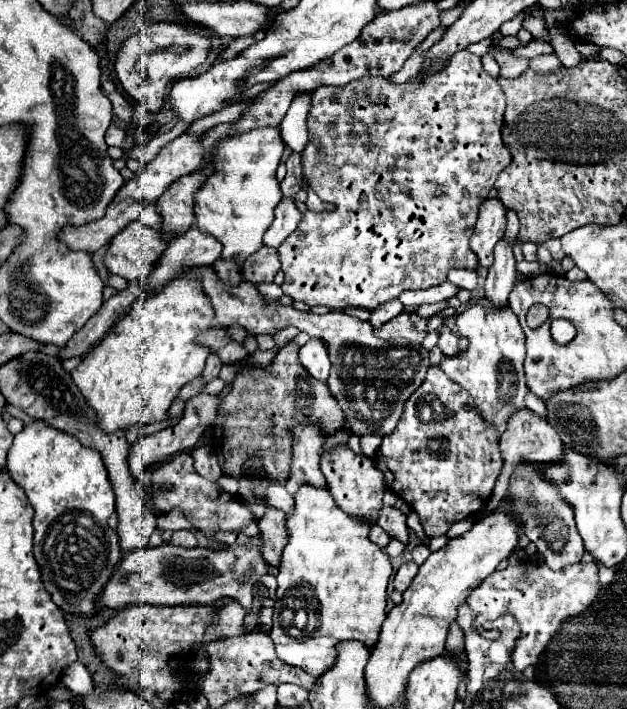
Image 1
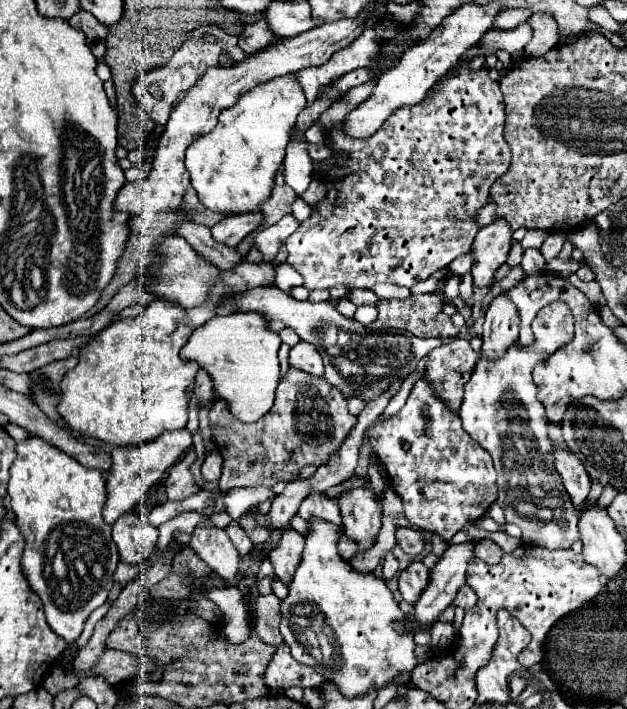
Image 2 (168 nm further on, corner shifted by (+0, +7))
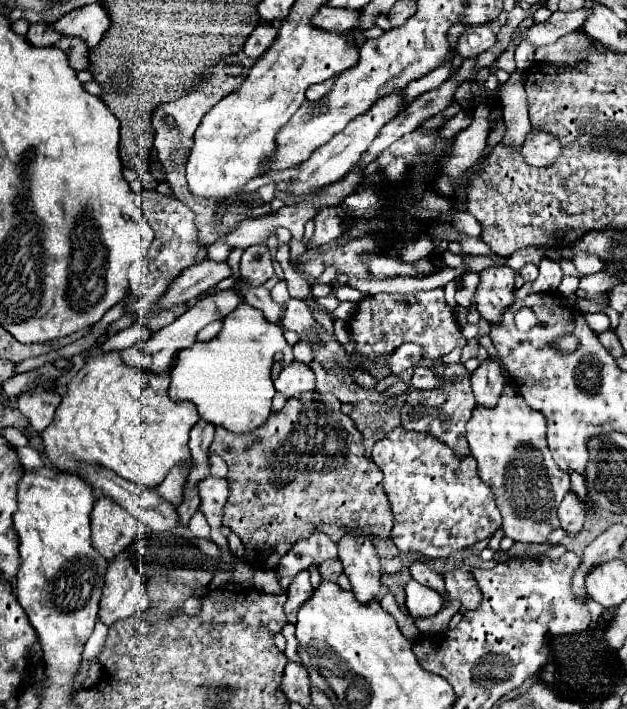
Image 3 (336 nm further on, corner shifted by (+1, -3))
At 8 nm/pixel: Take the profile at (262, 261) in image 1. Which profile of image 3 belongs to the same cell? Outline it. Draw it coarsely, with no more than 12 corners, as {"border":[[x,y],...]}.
{"border":[[241,296],[199,300],[149,340],[121,350],[123,364],[163,374],[197,332],[221,320]]}

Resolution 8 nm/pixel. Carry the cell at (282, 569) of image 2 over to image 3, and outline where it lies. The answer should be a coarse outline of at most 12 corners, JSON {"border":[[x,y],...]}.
{"border":[[299,572],[289,586],[285,616],[297,622],[297,612],[309,600],[309,572]]}

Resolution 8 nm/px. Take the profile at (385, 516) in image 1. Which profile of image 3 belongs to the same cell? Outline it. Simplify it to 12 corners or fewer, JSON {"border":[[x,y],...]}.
{"border":[[415,562],[409,572],[419,584],[445,596],[443,574]]}

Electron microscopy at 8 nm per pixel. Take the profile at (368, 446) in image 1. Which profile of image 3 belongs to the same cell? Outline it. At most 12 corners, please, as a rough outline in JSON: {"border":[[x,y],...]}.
{"border":[[517,388],[467,440],[505,536],[543,544],[571,490]]}

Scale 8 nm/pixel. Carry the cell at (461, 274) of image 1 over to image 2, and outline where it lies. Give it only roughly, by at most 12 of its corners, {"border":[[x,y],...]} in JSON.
{"border":[[472,254],[452,260],[448,268],[462,276],[470,272]]}

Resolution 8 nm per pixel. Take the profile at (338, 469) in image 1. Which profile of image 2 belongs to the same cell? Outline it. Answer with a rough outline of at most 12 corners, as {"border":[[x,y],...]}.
{"border":[[370,490],[338,496],[344,534],[366,552],[382,520]]}

